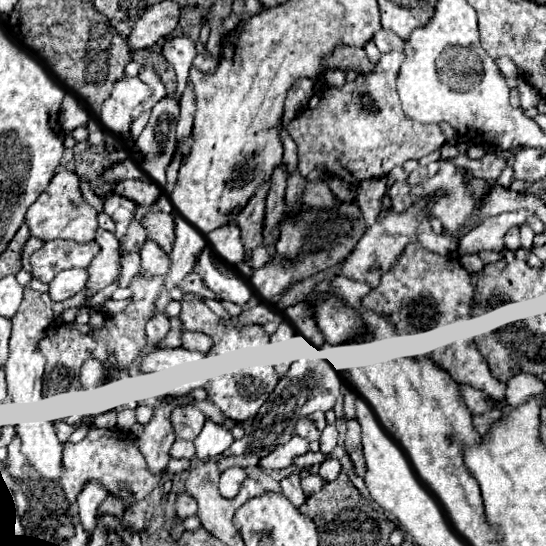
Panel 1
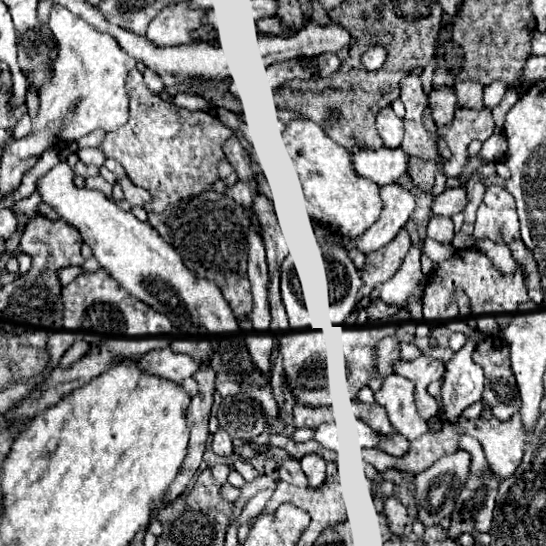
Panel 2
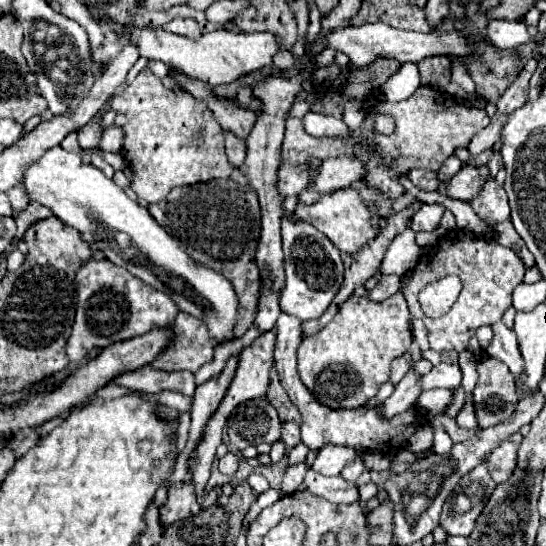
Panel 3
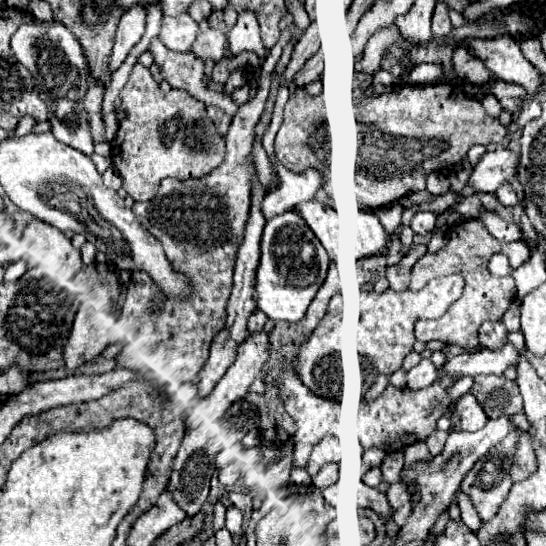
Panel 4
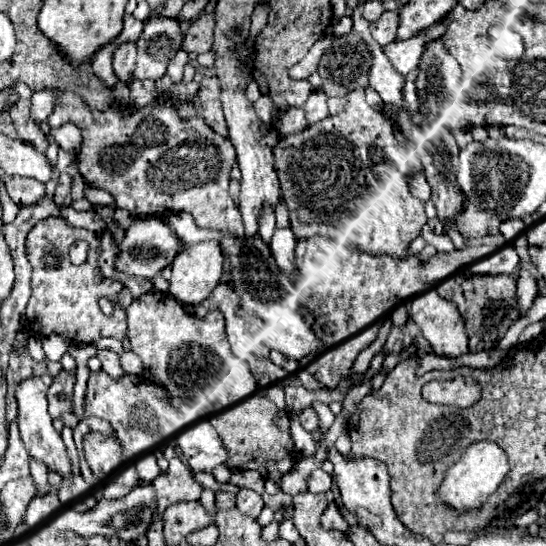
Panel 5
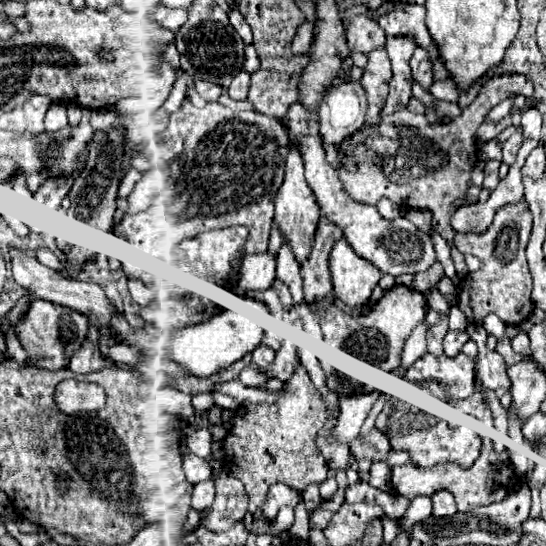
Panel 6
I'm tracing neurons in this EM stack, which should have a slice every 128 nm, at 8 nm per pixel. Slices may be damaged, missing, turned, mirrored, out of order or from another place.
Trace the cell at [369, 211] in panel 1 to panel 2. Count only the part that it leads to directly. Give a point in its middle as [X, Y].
[135, 196]

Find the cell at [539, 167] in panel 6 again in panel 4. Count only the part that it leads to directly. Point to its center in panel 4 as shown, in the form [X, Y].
[507, 195]

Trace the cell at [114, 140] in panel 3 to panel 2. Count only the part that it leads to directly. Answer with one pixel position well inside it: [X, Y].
[90, 156]

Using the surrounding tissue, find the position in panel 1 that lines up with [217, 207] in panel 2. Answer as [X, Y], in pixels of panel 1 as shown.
[313, 200]

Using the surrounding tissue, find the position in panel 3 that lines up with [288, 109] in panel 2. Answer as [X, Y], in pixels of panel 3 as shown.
[275, 106]

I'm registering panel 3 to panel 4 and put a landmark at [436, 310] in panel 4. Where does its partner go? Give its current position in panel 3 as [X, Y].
[433, 315]

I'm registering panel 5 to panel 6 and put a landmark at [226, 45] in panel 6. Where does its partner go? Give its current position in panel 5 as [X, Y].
[331, 60]

